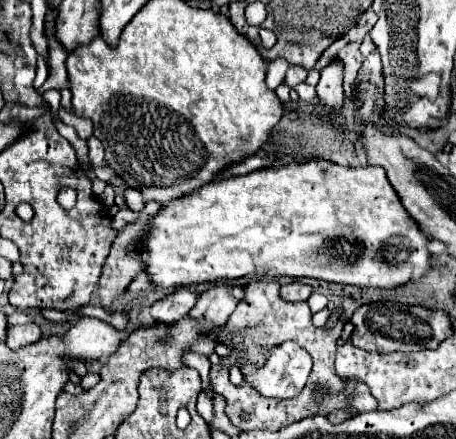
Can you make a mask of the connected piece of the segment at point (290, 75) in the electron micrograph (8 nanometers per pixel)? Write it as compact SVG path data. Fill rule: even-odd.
M289 66L287 76L285 76L285 84L293 86L299 82L305 82L305 78L307 78L307 70L303 66Z

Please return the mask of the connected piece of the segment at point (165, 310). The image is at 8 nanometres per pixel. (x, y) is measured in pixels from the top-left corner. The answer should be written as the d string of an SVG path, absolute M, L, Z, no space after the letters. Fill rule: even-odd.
M177 288L173 294L161 298L151 306L151 316L155 324L173 326L173 322L179 322L183 316L187 316L189 308L193 308L197 302L197 294L189 288Z

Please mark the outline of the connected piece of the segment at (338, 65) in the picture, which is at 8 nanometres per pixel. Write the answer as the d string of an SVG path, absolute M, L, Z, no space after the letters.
M335 56L333 62L321 70L321 80L317 84L317 96L323 106L331 110L339 110L343 106L345 94L341 82L343 82L343 62L339 56Z

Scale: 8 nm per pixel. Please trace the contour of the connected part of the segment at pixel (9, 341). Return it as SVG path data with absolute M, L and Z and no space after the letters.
M23 324L23 326L9 326L5 344L11 350L19 350L23 346L29 346L41 338L41 330L37 324Z

